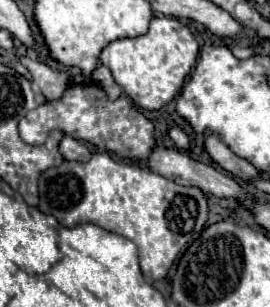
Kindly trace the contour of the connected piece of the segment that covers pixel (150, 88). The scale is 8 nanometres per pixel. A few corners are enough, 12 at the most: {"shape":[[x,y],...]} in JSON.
{"shape":[[174,17],[116,39],[100,63],[142,109],[170,103],[198,59]]}

